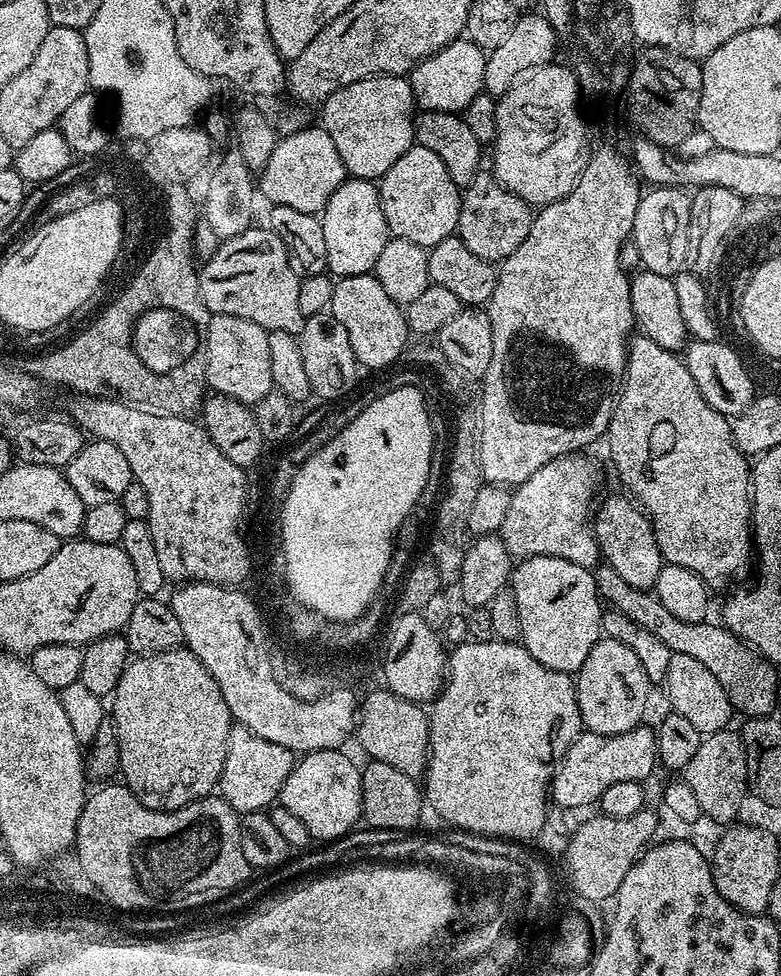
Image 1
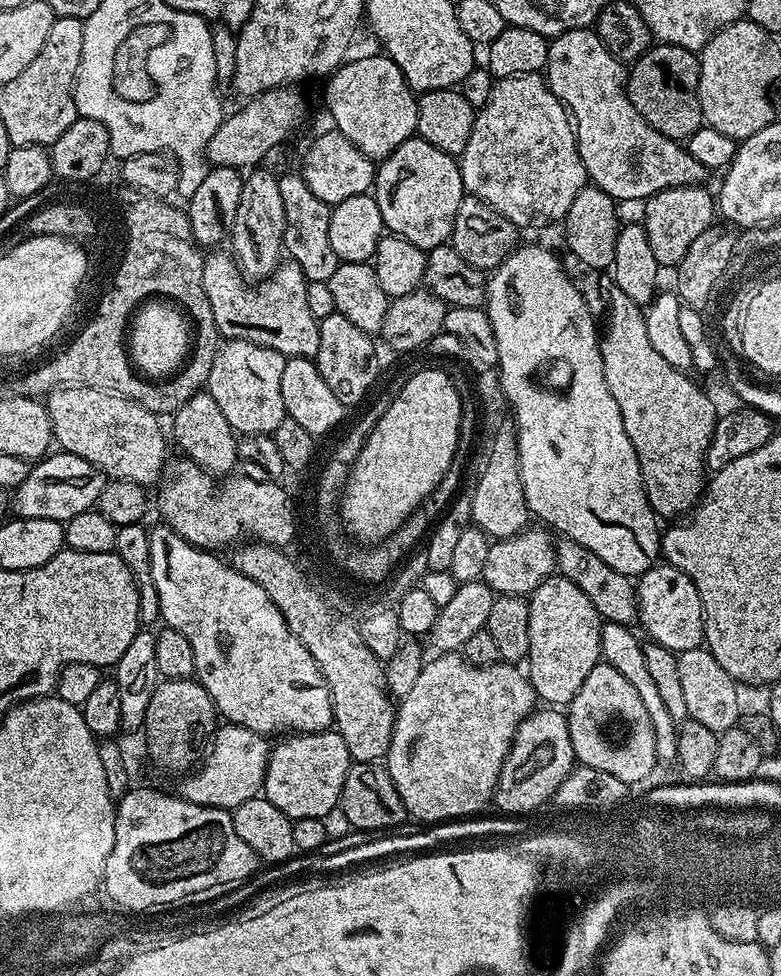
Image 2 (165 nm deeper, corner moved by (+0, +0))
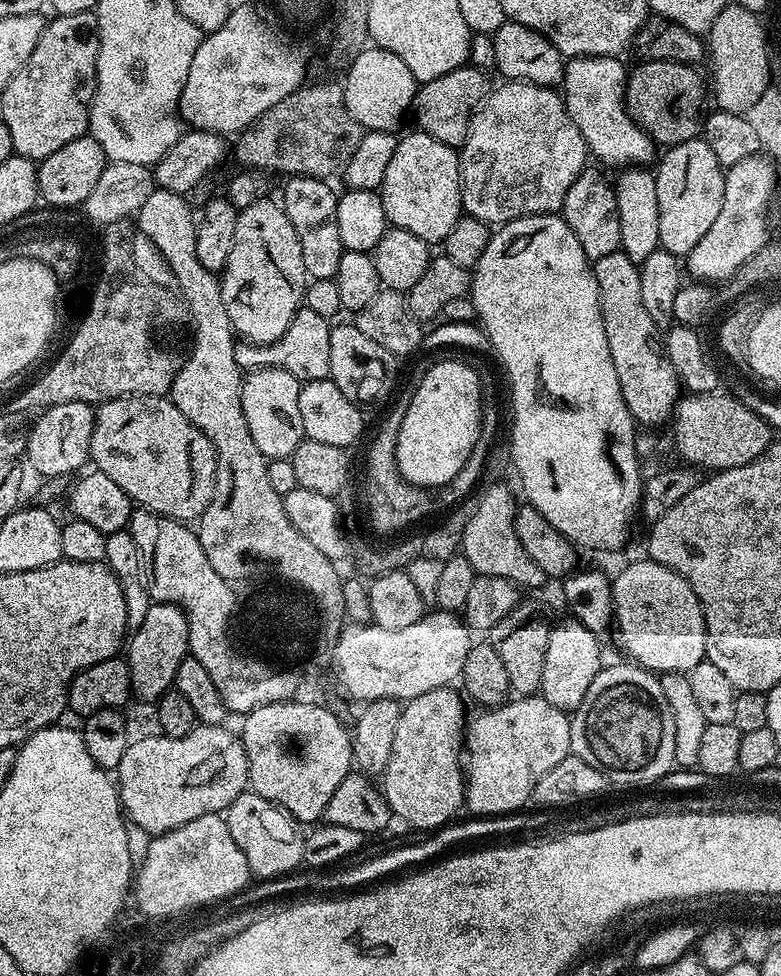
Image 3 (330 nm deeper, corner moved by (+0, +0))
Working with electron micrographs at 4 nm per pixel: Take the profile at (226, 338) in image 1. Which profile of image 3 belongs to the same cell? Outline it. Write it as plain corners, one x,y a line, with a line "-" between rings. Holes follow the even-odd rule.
254,368
240,381
240,405
250,426
250,438
269,460
291,457
293,450
305,439
302,414
298,414
301,381
281,368

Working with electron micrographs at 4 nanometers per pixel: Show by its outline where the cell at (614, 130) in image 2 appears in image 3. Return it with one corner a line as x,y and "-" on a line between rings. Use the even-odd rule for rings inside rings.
573,56
564,65
562,95
568,117
578,126
589,153
615,170
644,166
649,162
654,141
641,130
628,113
624,95
628,89
629,69
614,56

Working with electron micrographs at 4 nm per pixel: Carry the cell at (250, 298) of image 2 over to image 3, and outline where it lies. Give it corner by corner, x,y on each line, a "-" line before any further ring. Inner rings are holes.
306,306
296,311
296,317
290,322
286,334
272,344
237,343
234,358
242,370
254,368
281,368
294,374
297,380
327,380
330,370
330,321
314,314

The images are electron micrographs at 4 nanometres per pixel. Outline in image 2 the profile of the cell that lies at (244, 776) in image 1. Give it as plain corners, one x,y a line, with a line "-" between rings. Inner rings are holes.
221,723
210,741
210,747
202,763
195,771
181,779
185,780
178,788
179,795
192,804
201,804
211,808
231,810
242,806
242,802
250,802
250,798
263,793
269,751
269,741
259,732
250,730
246,726

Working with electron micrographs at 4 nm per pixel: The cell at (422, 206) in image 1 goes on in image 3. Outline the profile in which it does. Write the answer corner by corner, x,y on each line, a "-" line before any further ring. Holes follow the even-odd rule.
413,130
409,136
401,135
378,191
391,227
410,230
410,234
418,234
418,238
429,242
442,242
462,215
460,153
419,130

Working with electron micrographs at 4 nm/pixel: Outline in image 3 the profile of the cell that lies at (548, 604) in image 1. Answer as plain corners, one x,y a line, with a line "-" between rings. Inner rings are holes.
568,618
565,624
556,624
552,629
546,646
546,660
542,670
542,682
539,695
550,702
550,706
558,706
558,710
571,713
586,698
586,690
590,690
590,682
601,670
601,641
593,632
586,630
579,620

